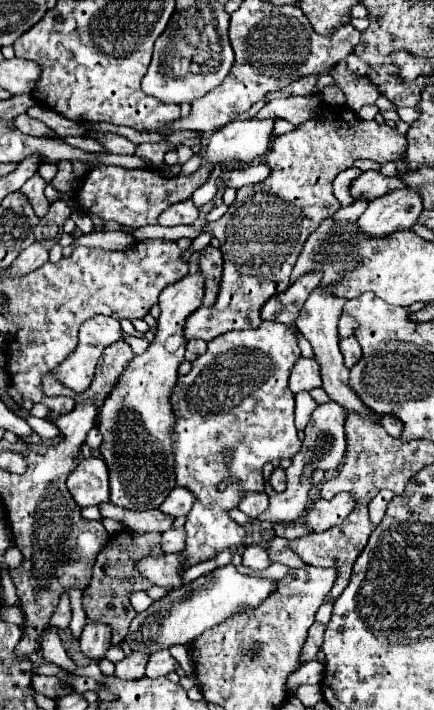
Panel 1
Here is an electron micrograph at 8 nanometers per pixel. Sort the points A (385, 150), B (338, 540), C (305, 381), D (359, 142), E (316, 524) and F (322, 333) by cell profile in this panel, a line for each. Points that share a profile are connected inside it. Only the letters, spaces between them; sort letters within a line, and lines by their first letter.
A D
B
C
E
F

